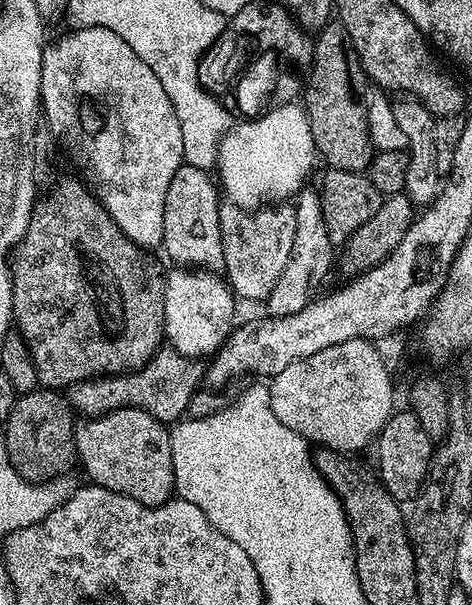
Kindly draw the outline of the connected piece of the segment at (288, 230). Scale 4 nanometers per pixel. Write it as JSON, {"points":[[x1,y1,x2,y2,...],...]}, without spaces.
{"points":[[224,201,219,207,219,219,227,285,240,299,248,298,251,302,258,298,259,301,267,299,277,280,281,280,281,272,285,272,285,264,289,264,289,256,293,252,293,232,297,232,294,205,275,204,252,212]]}

